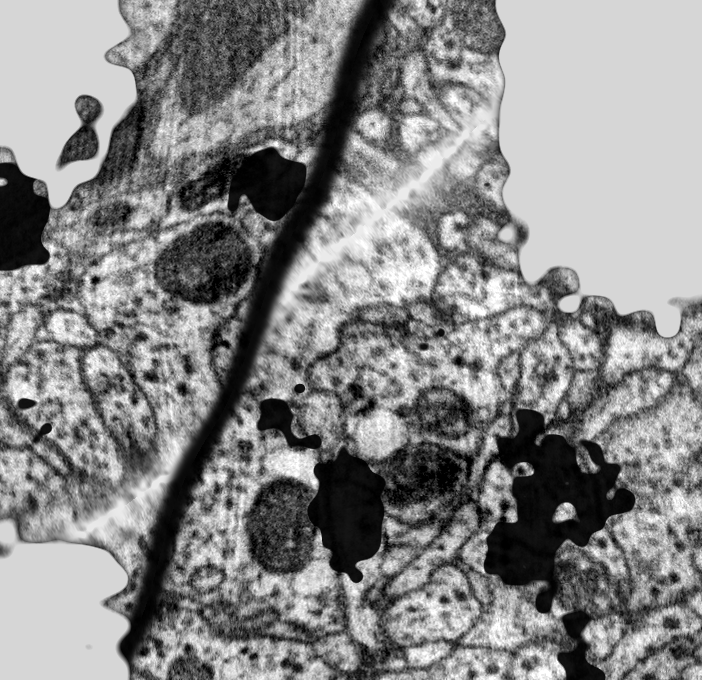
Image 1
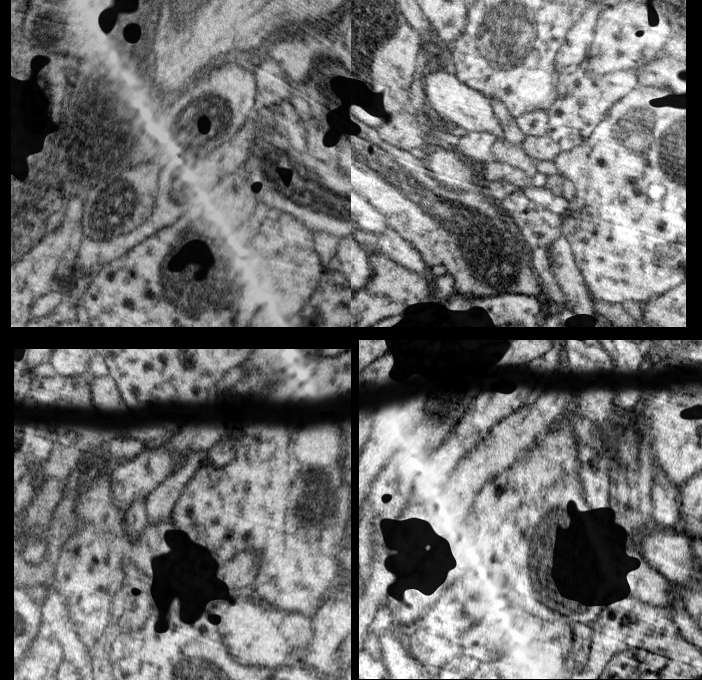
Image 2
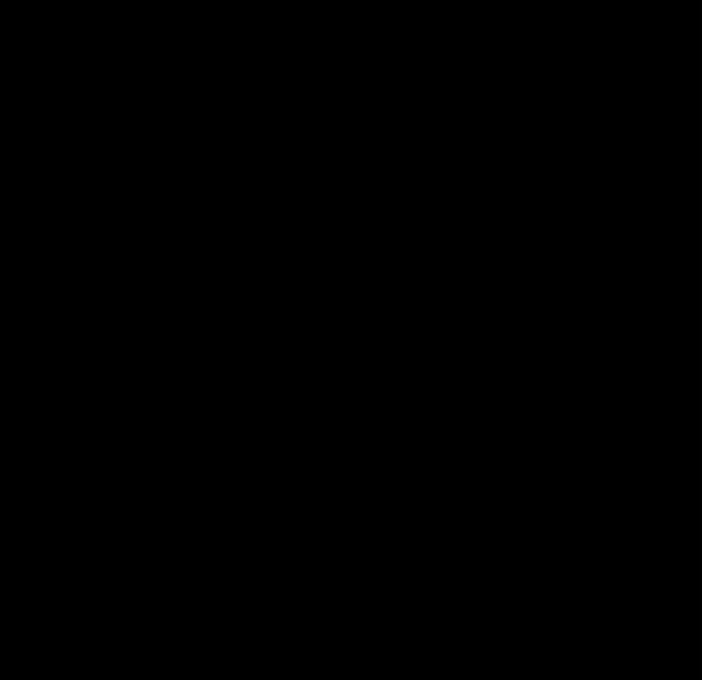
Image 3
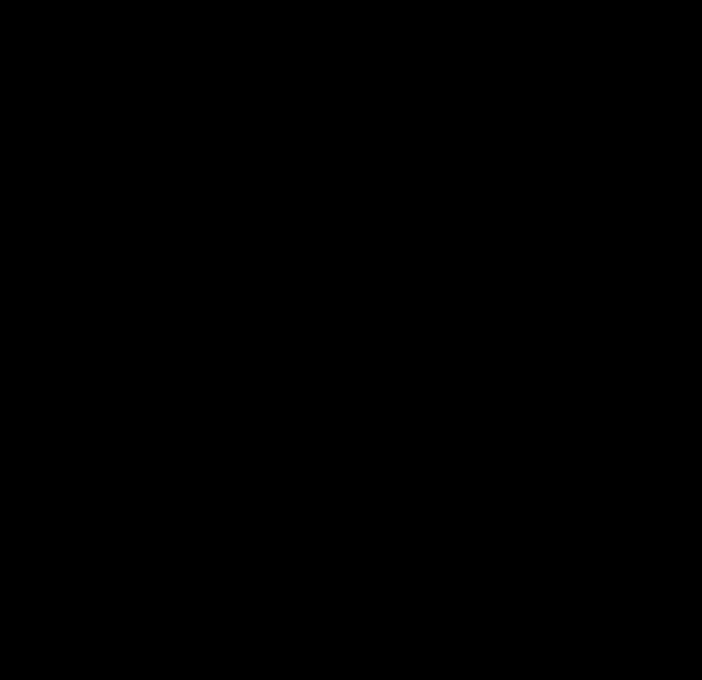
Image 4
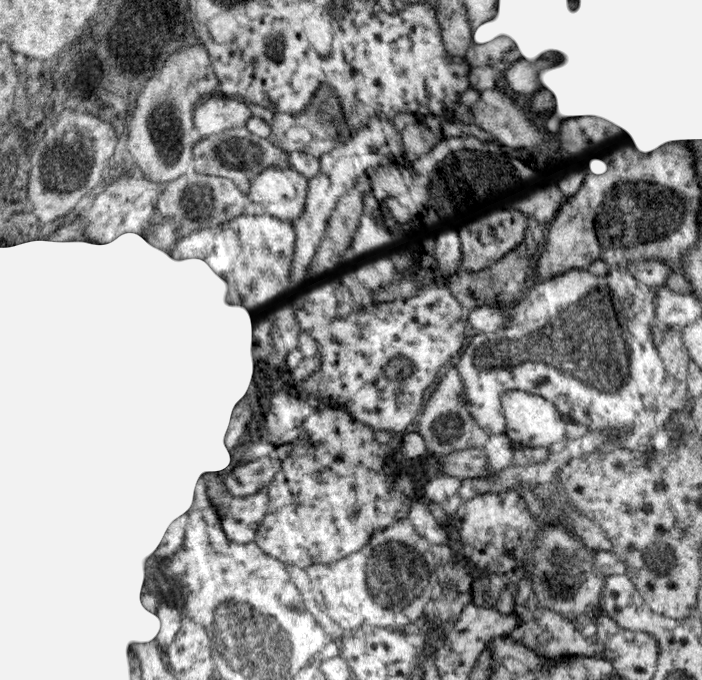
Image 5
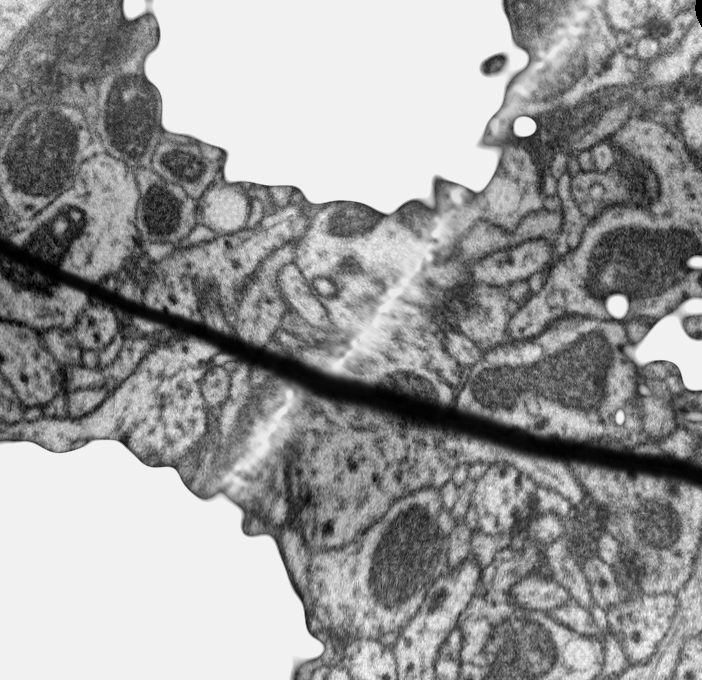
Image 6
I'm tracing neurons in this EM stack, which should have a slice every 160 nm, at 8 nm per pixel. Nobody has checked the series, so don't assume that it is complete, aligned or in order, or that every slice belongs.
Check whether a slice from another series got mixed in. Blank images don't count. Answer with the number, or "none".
none

